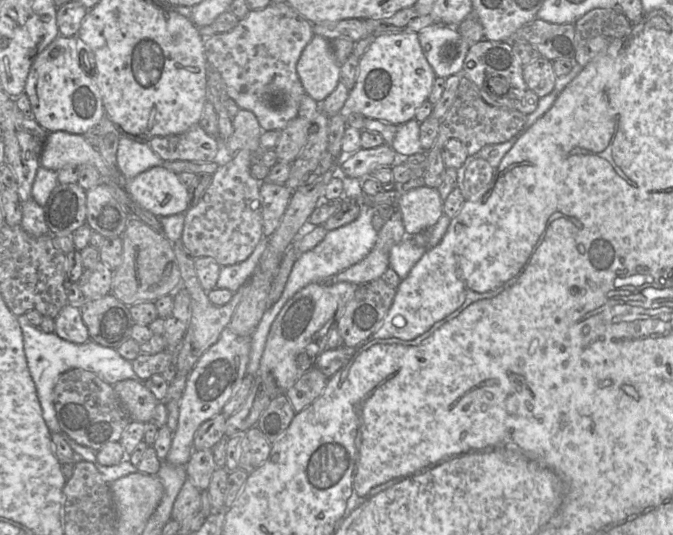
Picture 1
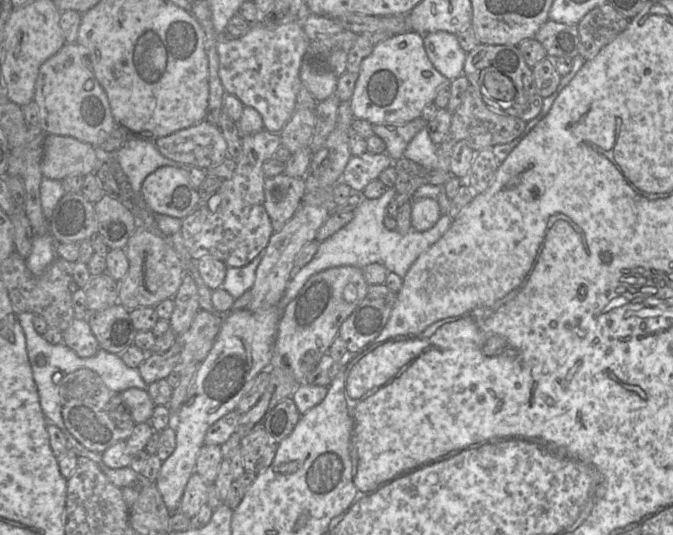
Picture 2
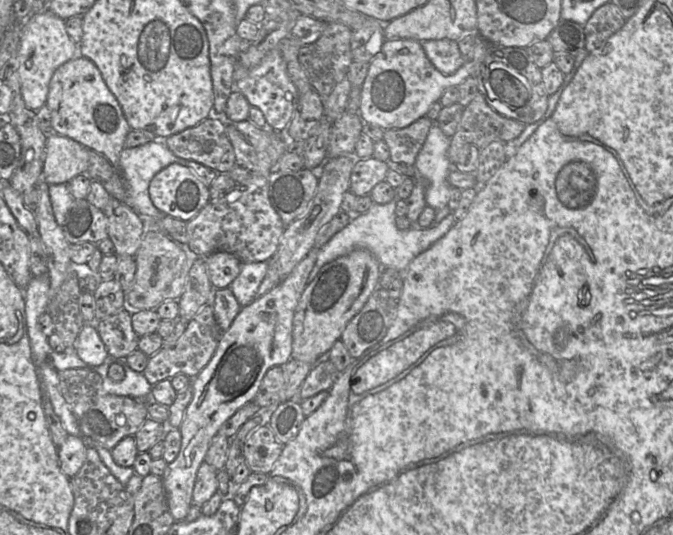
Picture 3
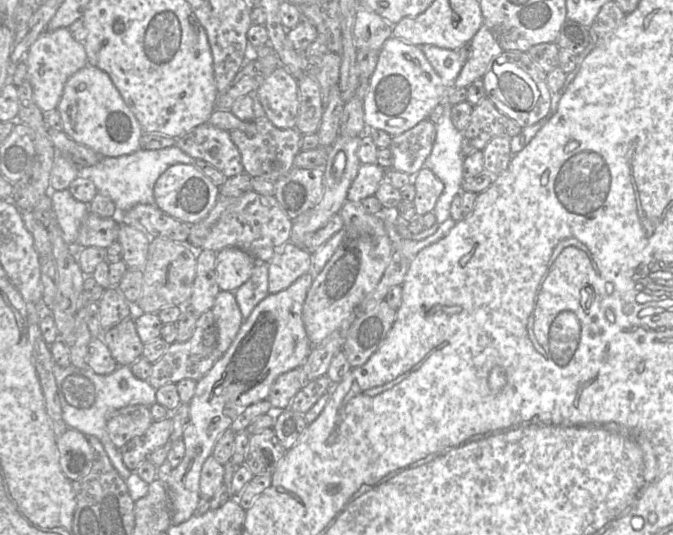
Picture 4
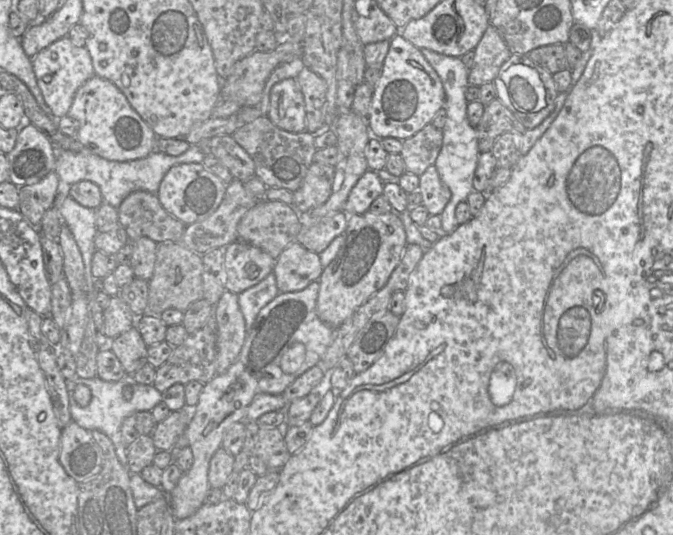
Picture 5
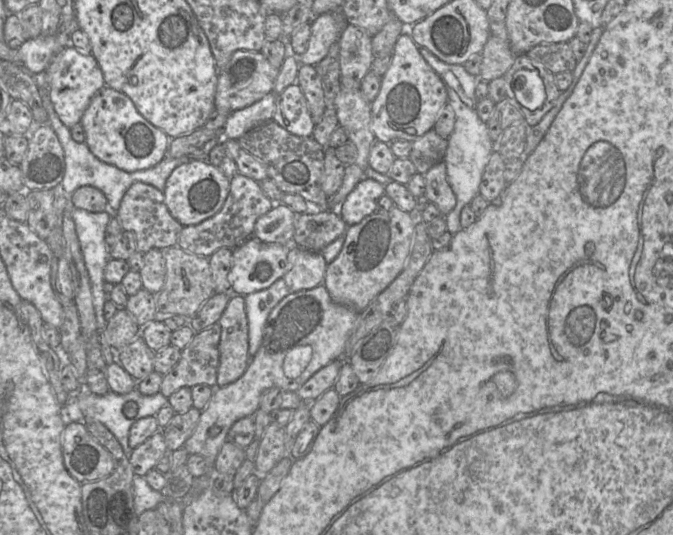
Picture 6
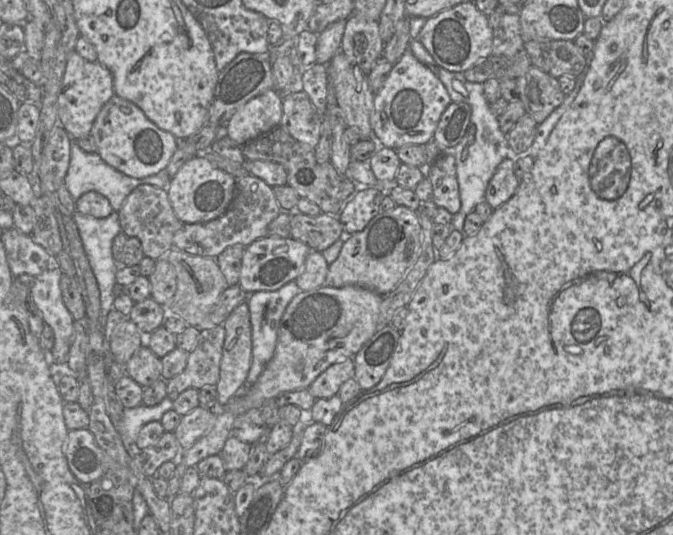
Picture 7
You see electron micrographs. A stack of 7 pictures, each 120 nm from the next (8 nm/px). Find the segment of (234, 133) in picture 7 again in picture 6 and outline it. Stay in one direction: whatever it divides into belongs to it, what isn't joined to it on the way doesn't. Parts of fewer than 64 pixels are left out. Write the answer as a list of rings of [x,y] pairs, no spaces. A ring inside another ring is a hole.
[[[268,93],[252,105],[231,113],[222,130],[223,138],[238,140],[248,131],[273,119],[276,96]]]

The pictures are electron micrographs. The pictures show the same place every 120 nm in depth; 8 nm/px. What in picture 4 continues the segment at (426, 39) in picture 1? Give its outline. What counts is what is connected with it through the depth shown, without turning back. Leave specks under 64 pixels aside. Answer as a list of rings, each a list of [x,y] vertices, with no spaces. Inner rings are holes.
[[[422,45],[419,48],[447,88],[456,88],[455,81],[464,63],[456,50]]]

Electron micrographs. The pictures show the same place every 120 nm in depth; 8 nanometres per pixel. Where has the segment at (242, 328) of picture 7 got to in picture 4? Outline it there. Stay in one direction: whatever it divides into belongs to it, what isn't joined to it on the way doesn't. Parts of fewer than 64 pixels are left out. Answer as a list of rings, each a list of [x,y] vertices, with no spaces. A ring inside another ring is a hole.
[[[220,290],[211,310],[218,329],[218,351],[221,357],[230,347],[244,320],[235,294],[230,291]]]

